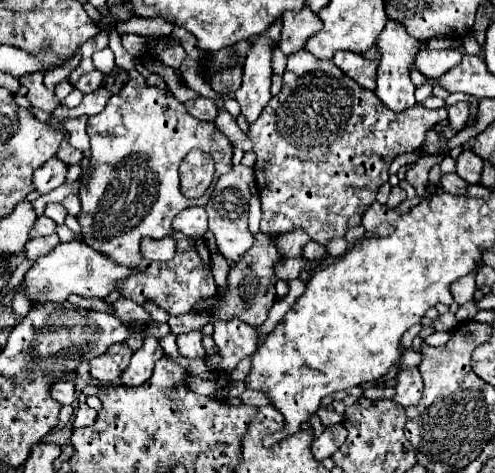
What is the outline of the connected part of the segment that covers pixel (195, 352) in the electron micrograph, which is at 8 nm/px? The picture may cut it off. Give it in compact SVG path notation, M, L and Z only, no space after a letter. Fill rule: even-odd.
M193 330L193 332L189 332L189 334L177 336L177 346L179 346L181 356L191 358L191 360L203 358L203 356L205 356L205 350L203 350L203 346L201 346L201 338L203 338L201 330Z

